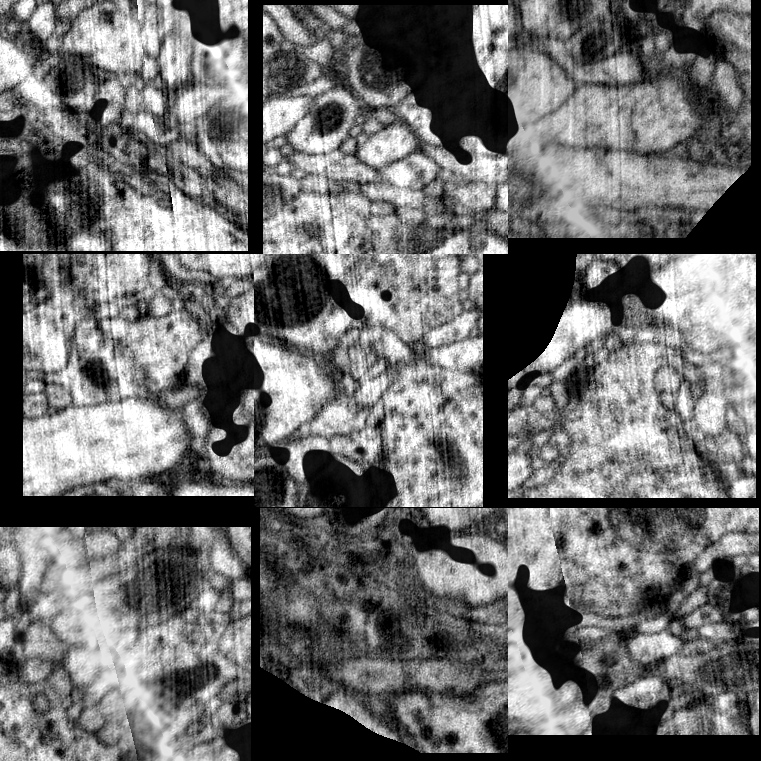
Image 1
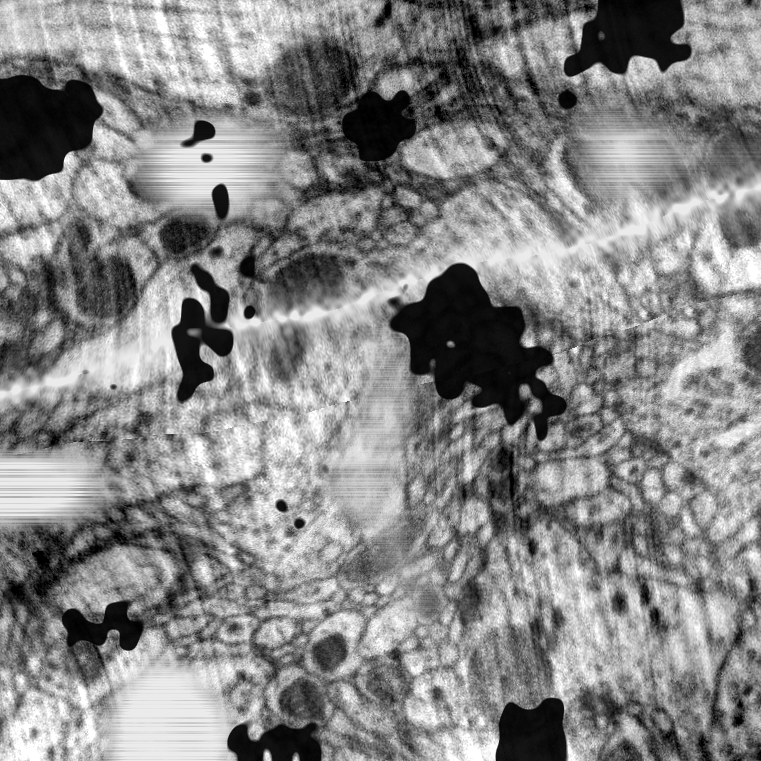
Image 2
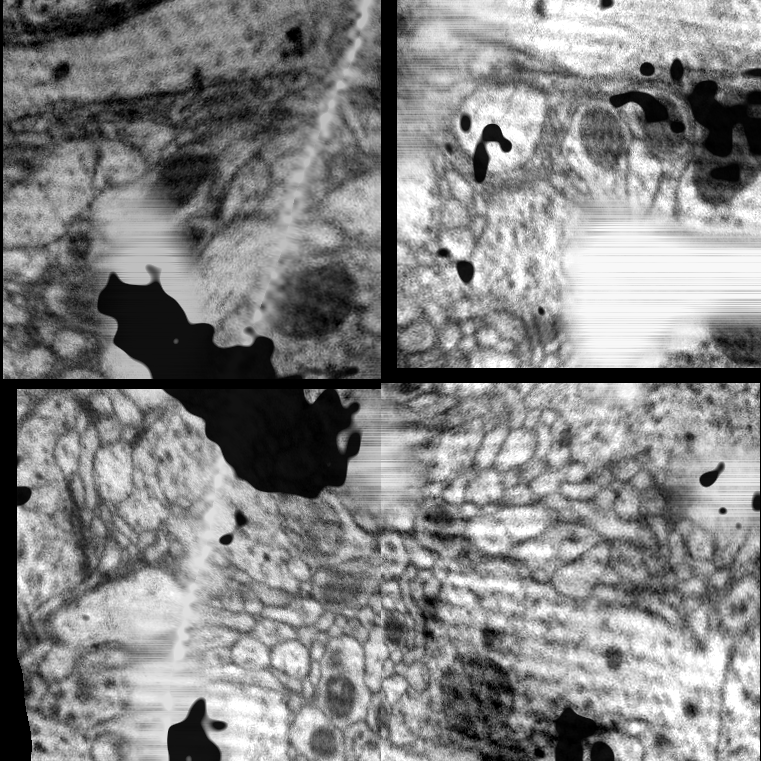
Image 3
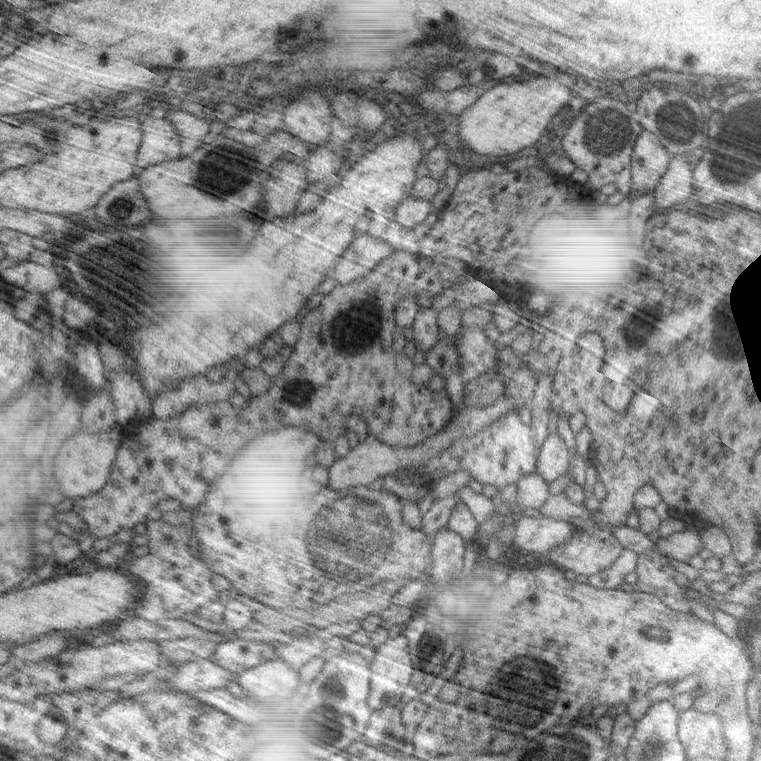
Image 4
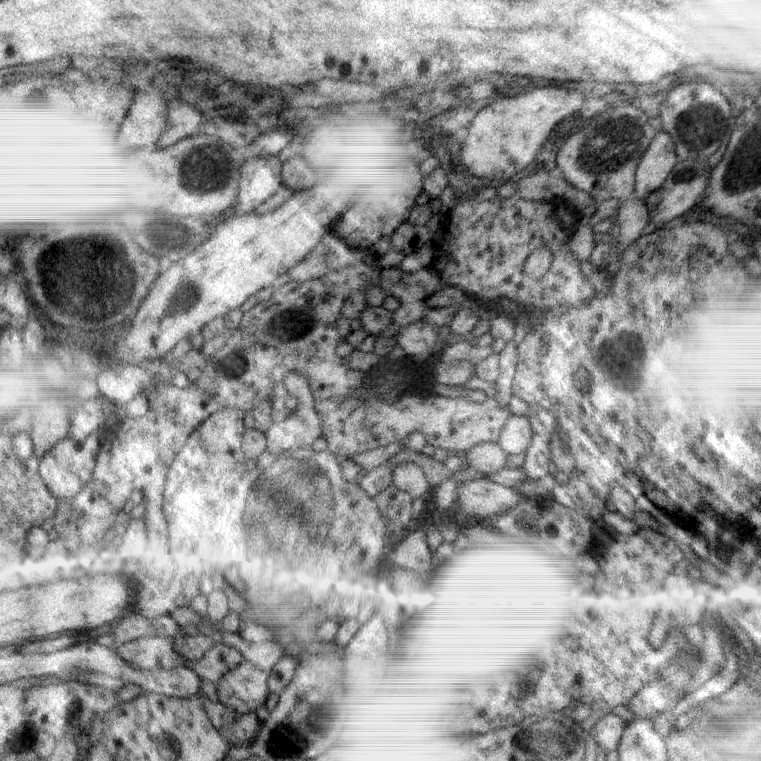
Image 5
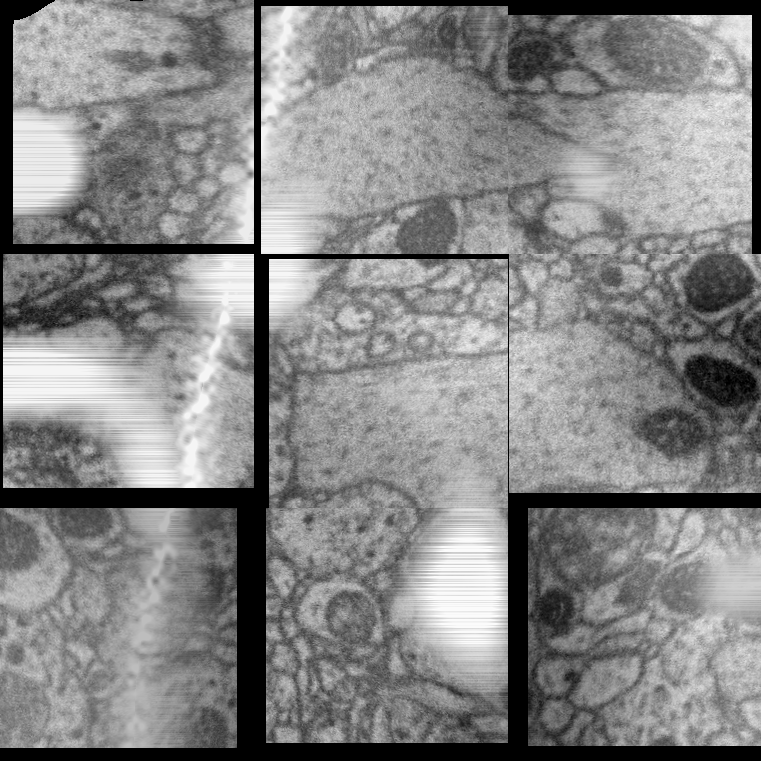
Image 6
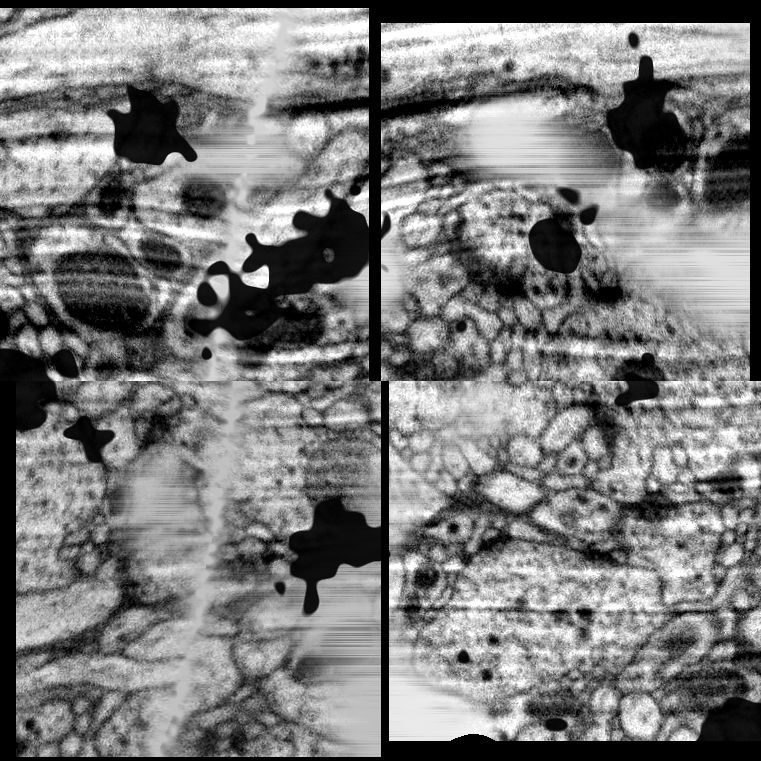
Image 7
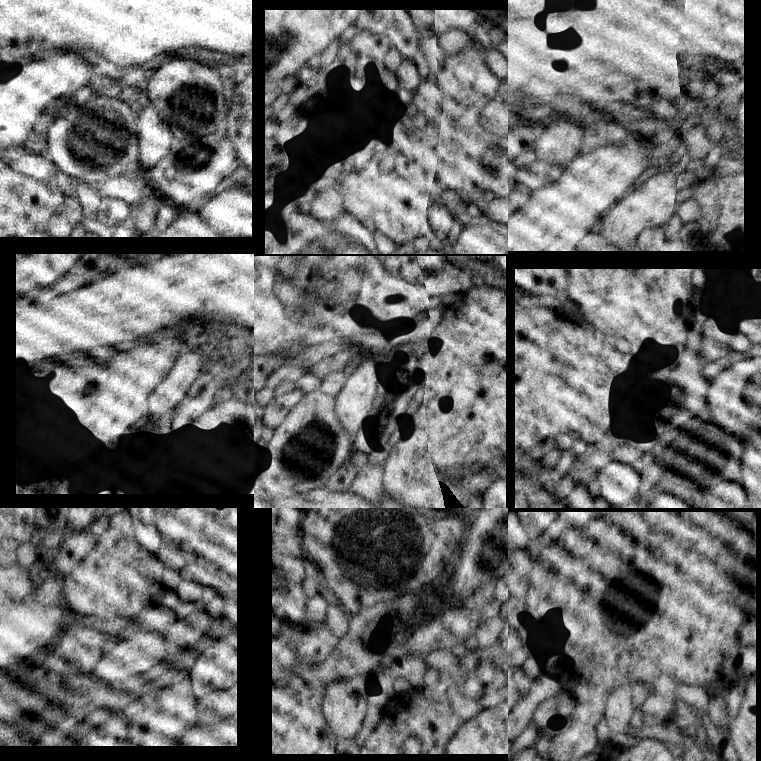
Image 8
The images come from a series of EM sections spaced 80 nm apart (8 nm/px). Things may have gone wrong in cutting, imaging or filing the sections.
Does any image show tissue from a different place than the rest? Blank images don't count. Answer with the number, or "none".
6

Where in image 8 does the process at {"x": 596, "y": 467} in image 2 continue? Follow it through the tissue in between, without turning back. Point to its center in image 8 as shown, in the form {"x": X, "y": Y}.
{"x": 479, "y": 243}

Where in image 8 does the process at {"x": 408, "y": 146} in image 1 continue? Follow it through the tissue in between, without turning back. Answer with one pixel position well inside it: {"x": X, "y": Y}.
{"x": 225, "y": 663}

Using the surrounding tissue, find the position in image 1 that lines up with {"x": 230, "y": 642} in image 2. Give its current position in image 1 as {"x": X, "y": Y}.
{"x": 429, "y": 158}

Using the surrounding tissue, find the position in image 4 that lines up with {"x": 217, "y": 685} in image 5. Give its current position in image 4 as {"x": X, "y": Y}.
{"x": 239, "y": 678}

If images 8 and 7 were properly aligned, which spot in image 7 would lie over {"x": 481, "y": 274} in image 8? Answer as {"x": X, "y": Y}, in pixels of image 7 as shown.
{"x": 512, "y": 525}

